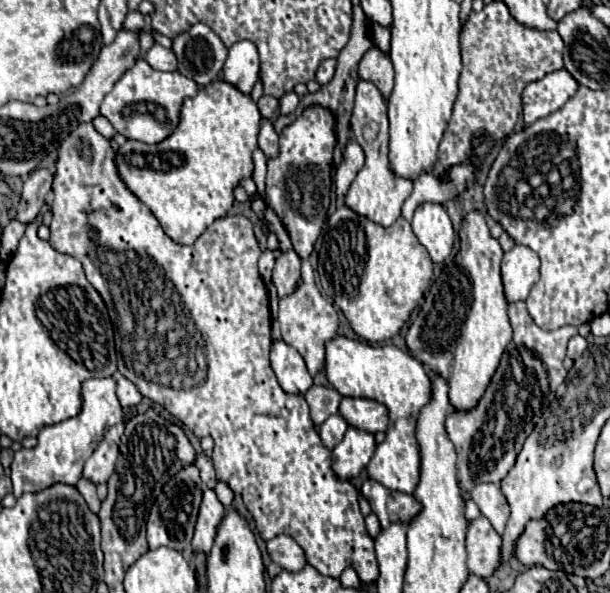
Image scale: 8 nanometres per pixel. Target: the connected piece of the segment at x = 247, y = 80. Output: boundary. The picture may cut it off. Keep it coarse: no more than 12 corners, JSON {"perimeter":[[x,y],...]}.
{"perimeter":[[250,41],[230,47],[224,79],[250,93],[260,71]]}

